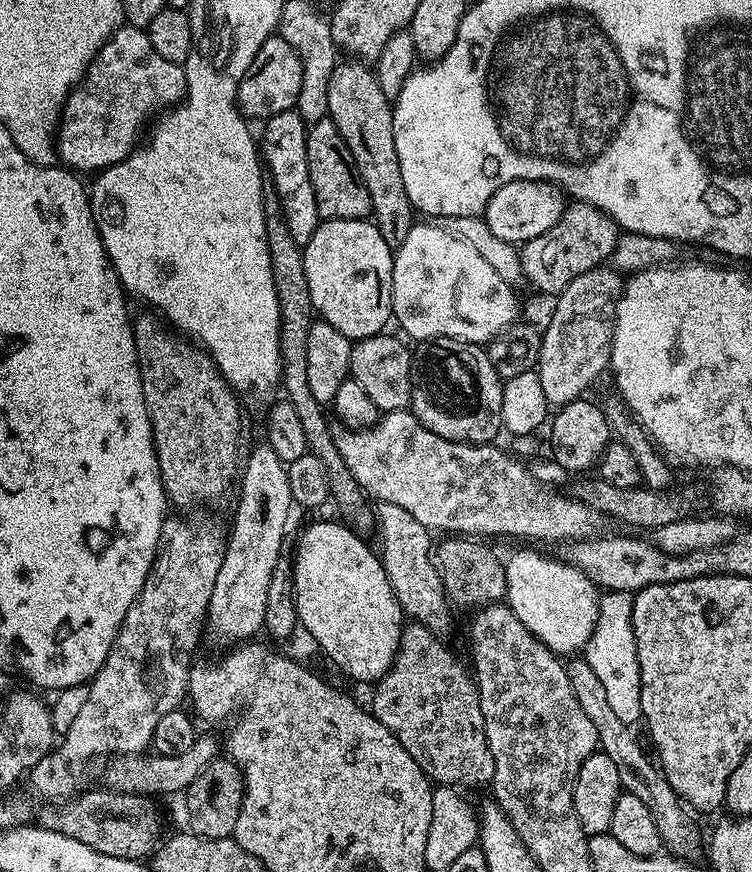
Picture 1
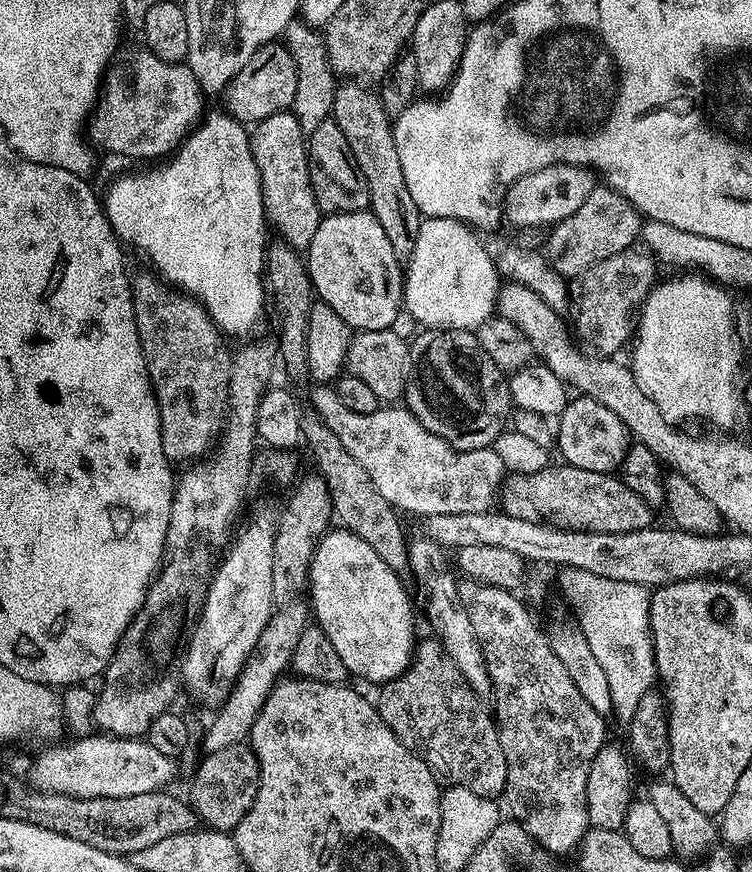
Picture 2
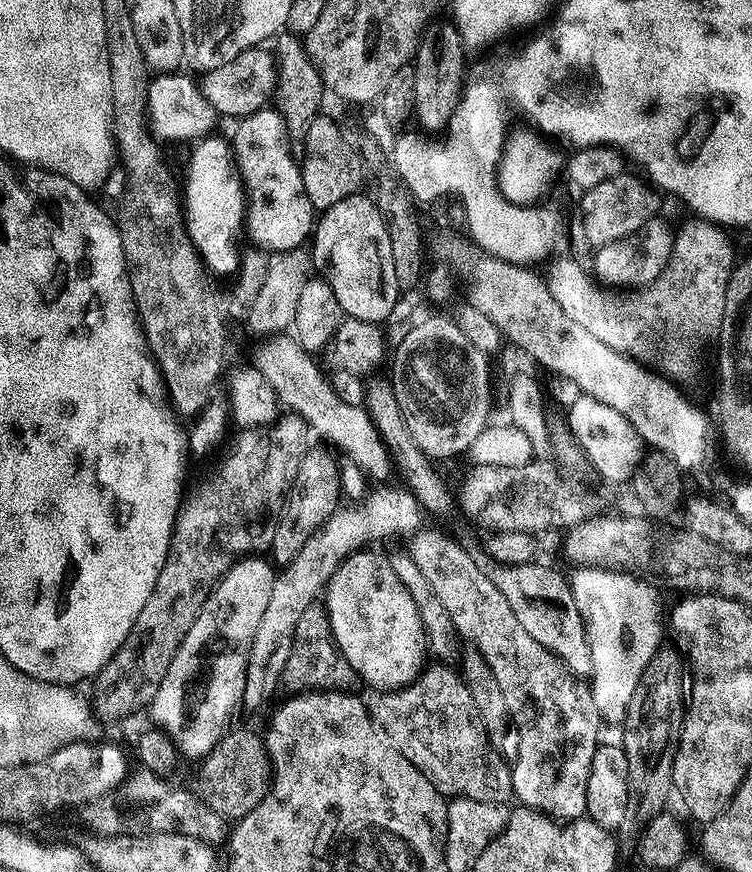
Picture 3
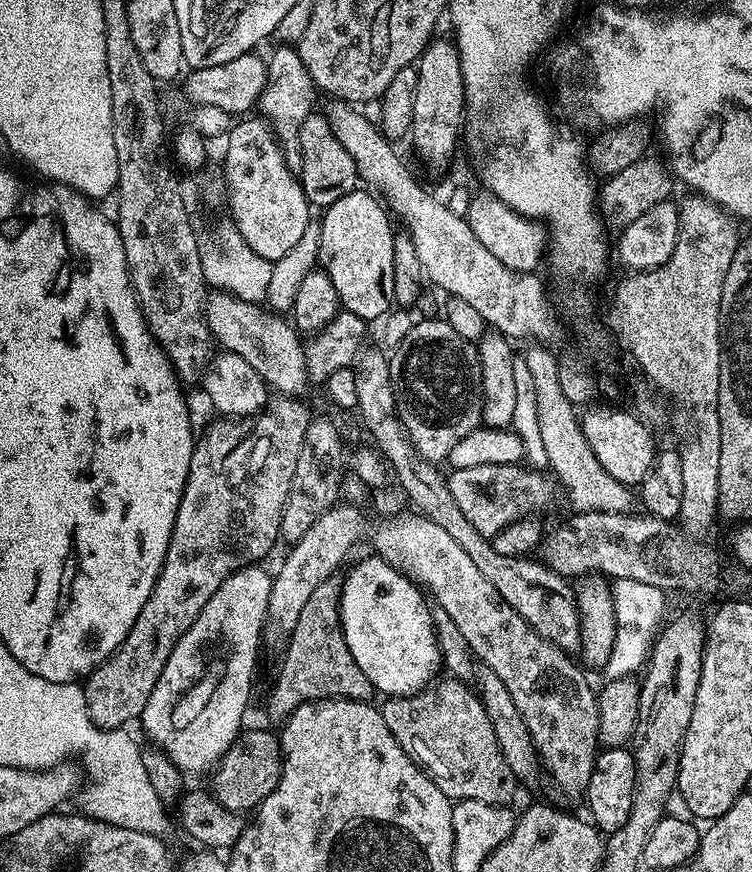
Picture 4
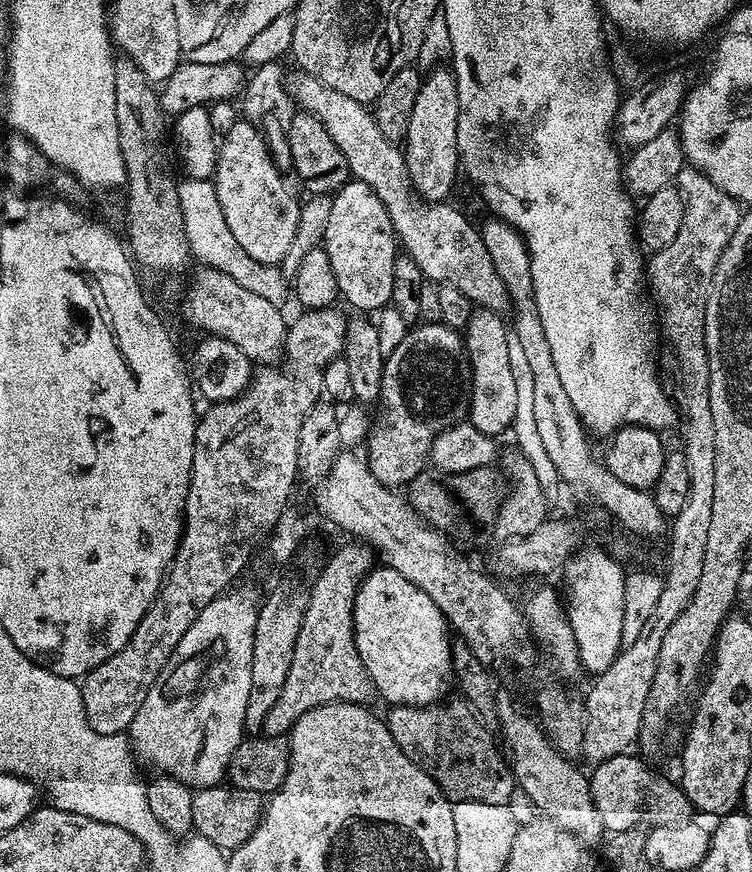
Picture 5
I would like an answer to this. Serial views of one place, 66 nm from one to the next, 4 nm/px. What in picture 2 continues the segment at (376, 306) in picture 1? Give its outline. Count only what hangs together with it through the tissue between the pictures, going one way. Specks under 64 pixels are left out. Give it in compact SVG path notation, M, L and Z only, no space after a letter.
M372 211L333 212L325 215L318 230L314 230L314 238L306 250L306 263L312 290L319 303L330 306L330 310L334 310L334 314L338 314L338 318L342 318L349 329L365 332L395 325L396 315L402 312L402 264L396 259L390 238L386 238L386 230L382 230Z

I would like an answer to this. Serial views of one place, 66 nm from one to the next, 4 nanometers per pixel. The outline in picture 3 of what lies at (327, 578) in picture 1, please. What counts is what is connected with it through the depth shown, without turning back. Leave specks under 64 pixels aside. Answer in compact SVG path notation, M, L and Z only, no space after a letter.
M371 550L353 552L331 577L322 596L322 604L328 613L328 621L332 627L332 638L340 648L340 653L350 662L361 681L365 680L372 688L391 690L404 688L419 677L426 667L426 637L424 623L420 620L420 611L406 586L387 563L384 564Z

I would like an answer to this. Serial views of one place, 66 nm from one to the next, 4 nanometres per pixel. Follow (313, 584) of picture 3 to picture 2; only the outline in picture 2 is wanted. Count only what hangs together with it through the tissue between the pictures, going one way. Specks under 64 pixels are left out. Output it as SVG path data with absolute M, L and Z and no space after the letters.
M293 600L283 607L279 607L265 624L255 648L248 655L247 662L233 681L224 703L219 705L218 714L213 718L202 740L205 753L217 752L226 746L245 741L250 735L254 722L261 712L266 698L271 694L273 687L279 678L289 669L294 650L297 648L297 640L304 631L309 617L309 609L300 600Z

